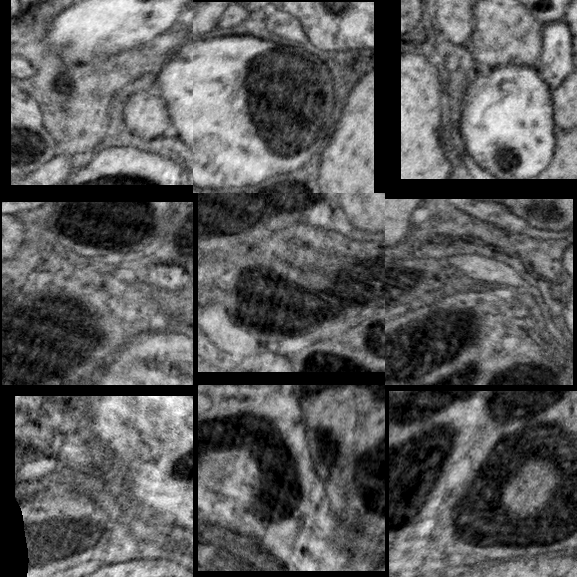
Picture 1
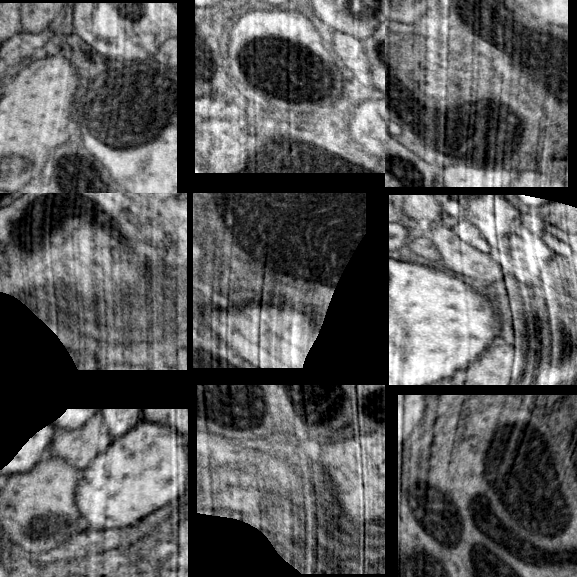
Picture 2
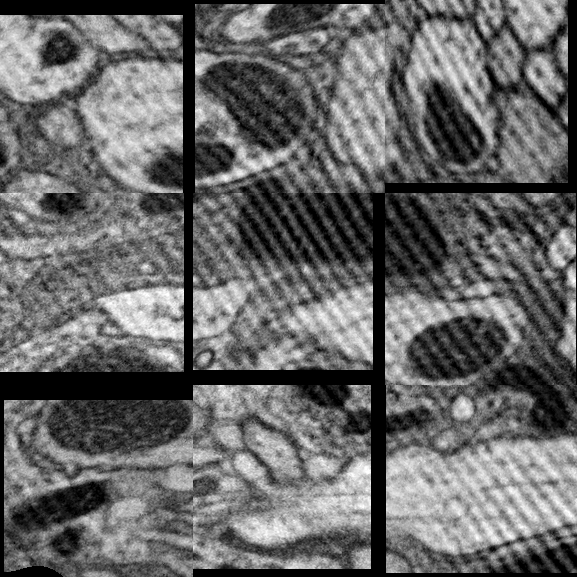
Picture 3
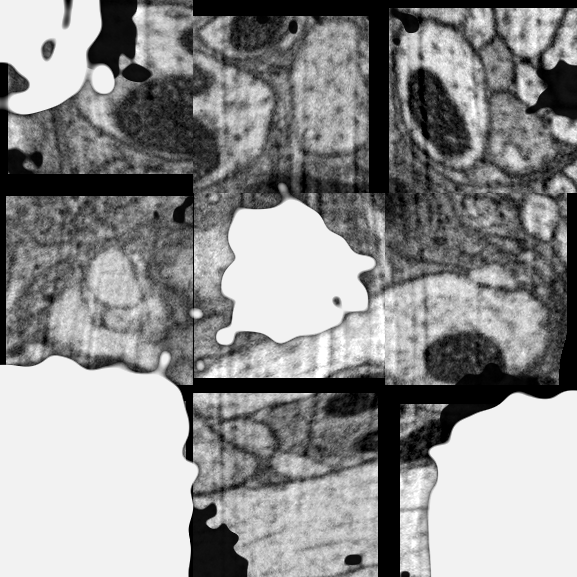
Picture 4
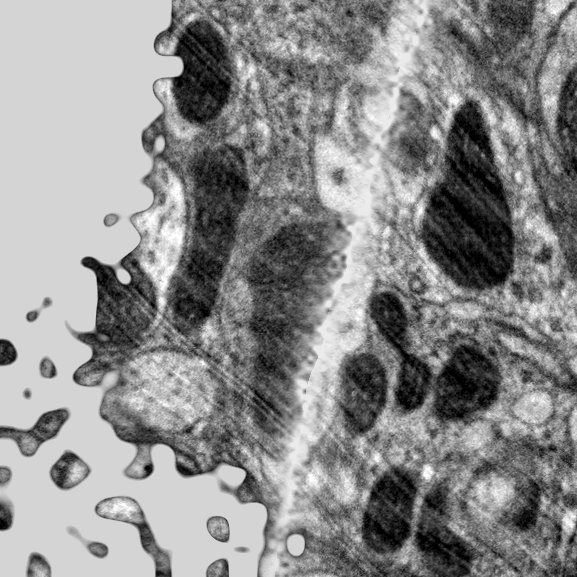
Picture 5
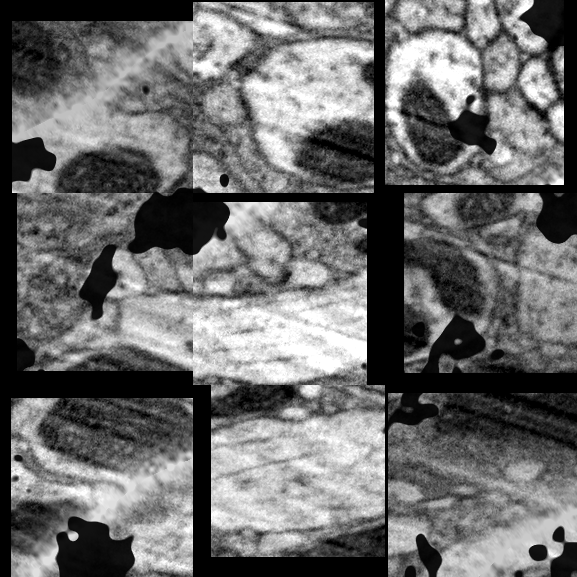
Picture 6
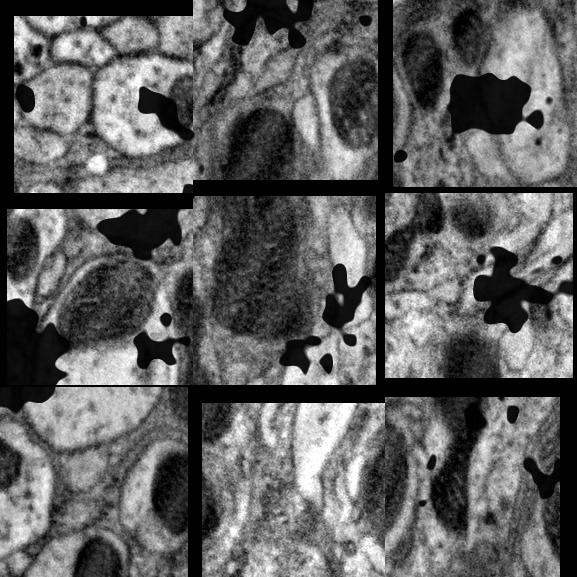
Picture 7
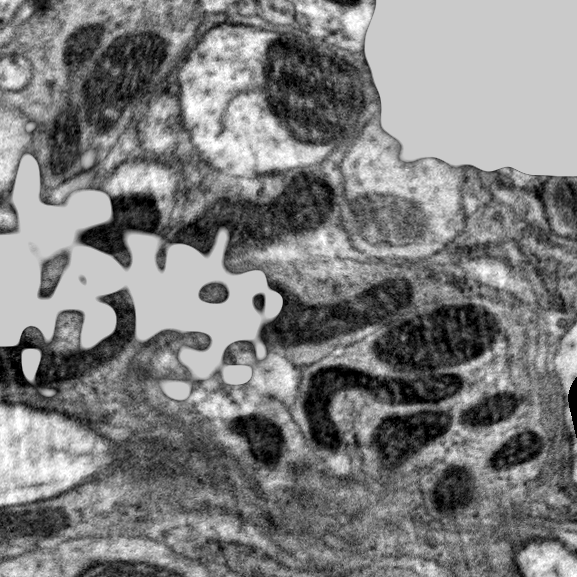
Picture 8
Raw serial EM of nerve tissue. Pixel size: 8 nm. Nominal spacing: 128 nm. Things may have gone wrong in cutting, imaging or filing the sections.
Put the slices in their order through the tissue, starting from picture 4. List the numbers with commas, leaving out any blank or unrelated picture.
4, 6, 3, 7, 5, 1, 2, 8

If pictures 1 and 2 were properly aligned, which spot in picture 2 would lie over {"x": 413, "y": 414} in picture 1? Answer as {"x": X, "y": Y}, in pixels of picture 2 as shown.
{"x": 515, "y": 559}

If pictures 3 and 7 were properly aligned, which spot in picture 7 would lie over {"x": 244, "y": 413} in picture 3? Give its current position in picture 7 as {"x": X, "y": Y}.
{"x": 417, "y": 325}

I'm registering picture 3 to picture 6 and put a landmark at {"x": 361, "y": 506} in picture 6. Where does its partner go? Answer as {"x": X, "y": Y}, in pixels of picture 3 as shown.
{"x": 522, "y": 533}

